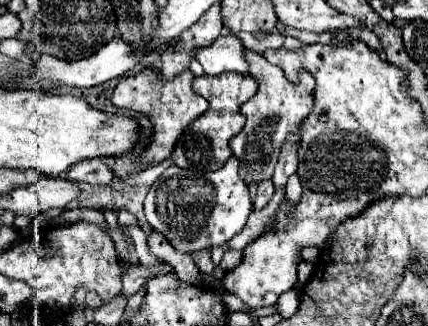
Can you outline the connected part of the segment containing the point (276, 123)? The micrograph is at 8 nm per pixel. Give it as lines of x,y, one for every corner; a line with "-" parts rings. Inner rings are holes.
248,50
246,60
250,64
250,76
258,82
258,92
246,104
242,104
240,112
246,116
246,124
240,134
230,138
230,148
240,162
240,178
246,186
252,186
272,178
274,166
280,156
280,148
284,146
286,138
292,134
302,134
302,124
314,108
314,78
308,72
302,72
300,84
290,84
286,82
284,72
278,66
268,64
268,60
262,54

